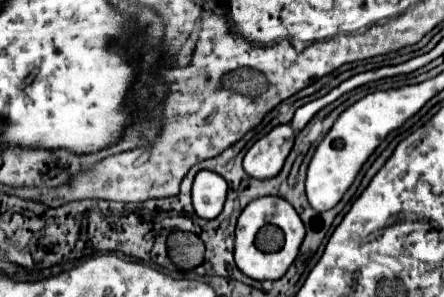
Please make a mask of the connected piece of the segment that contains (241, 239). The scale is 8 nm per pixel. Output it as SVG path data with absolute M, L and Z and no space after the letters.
M260 197L248 203L248 207L238 217L236 225L236 247L234 259L238 269L250 279L280 279L288 267L294 263L298 249L304 241L306 229L296 209L282 197Z

